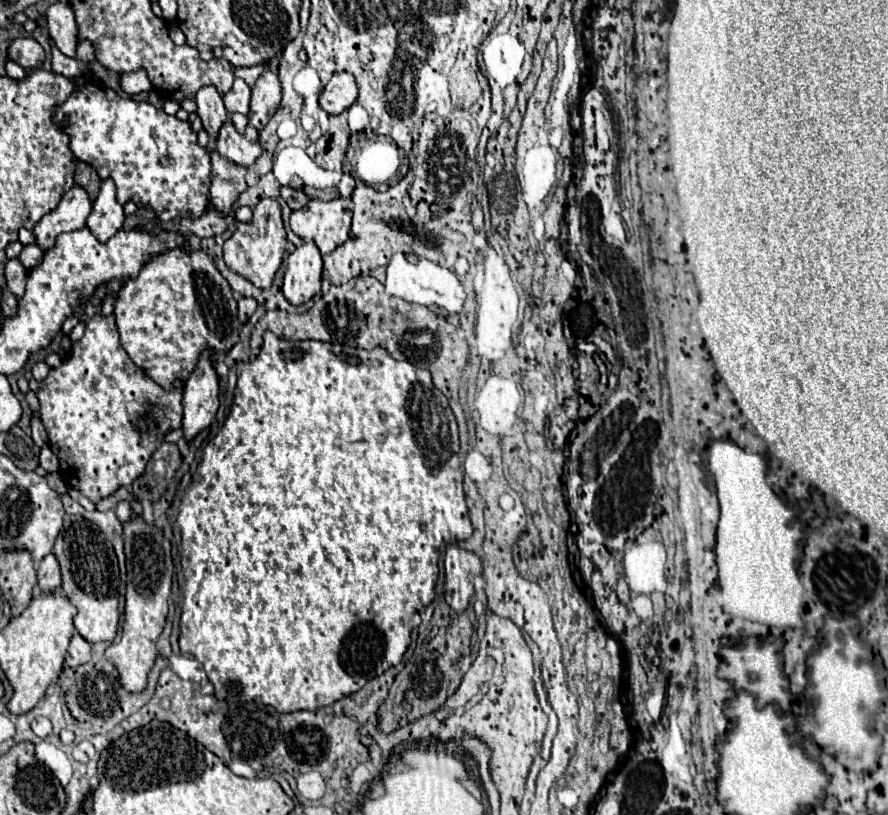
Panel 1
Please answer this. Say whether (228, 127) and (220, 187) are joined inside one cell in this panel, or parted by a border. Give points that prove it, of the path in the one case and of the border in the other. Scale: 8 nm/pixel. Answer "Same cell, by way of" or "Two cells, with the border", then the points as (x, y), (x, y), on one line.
Two cells, with the border (216, 151), (218, 151), (220, 155), (226, 157), (226, 159), (229, 159), (230, 161), (236, 163), (236, 165), (243, 165), (244, 167), (248, 168)

